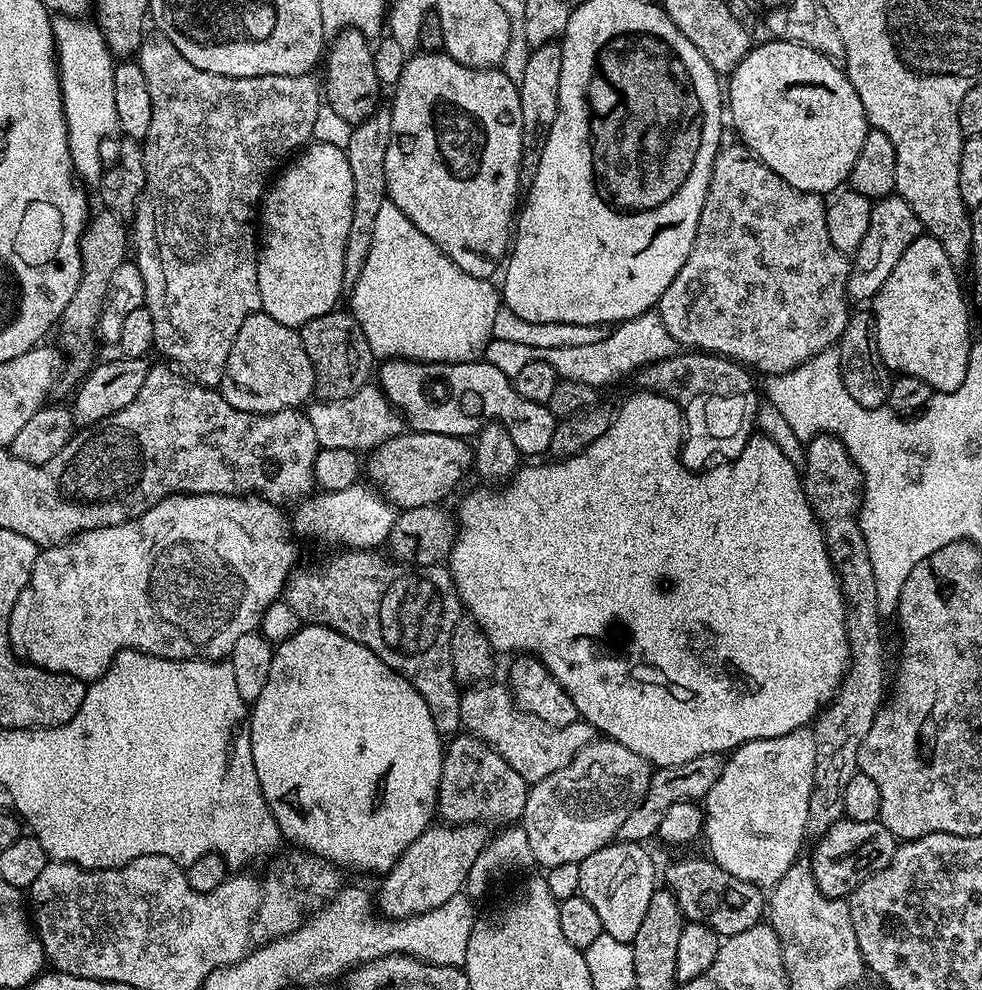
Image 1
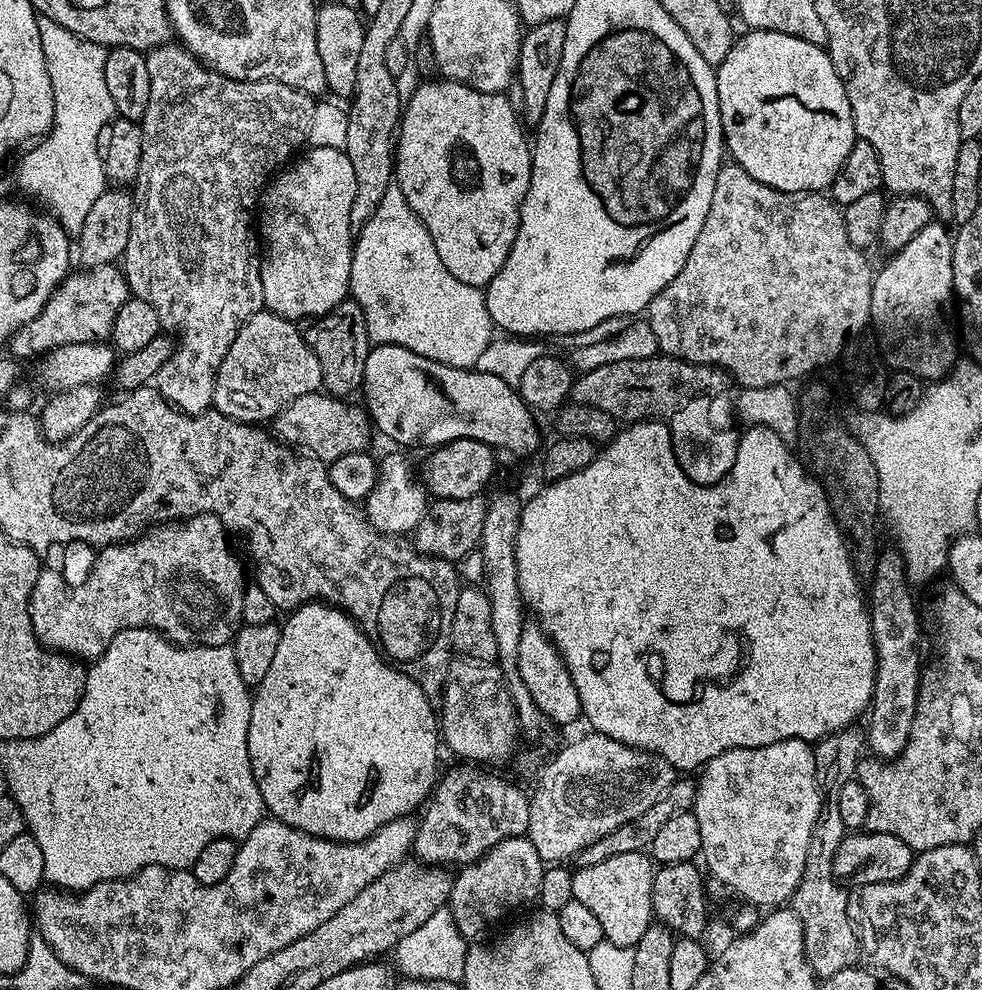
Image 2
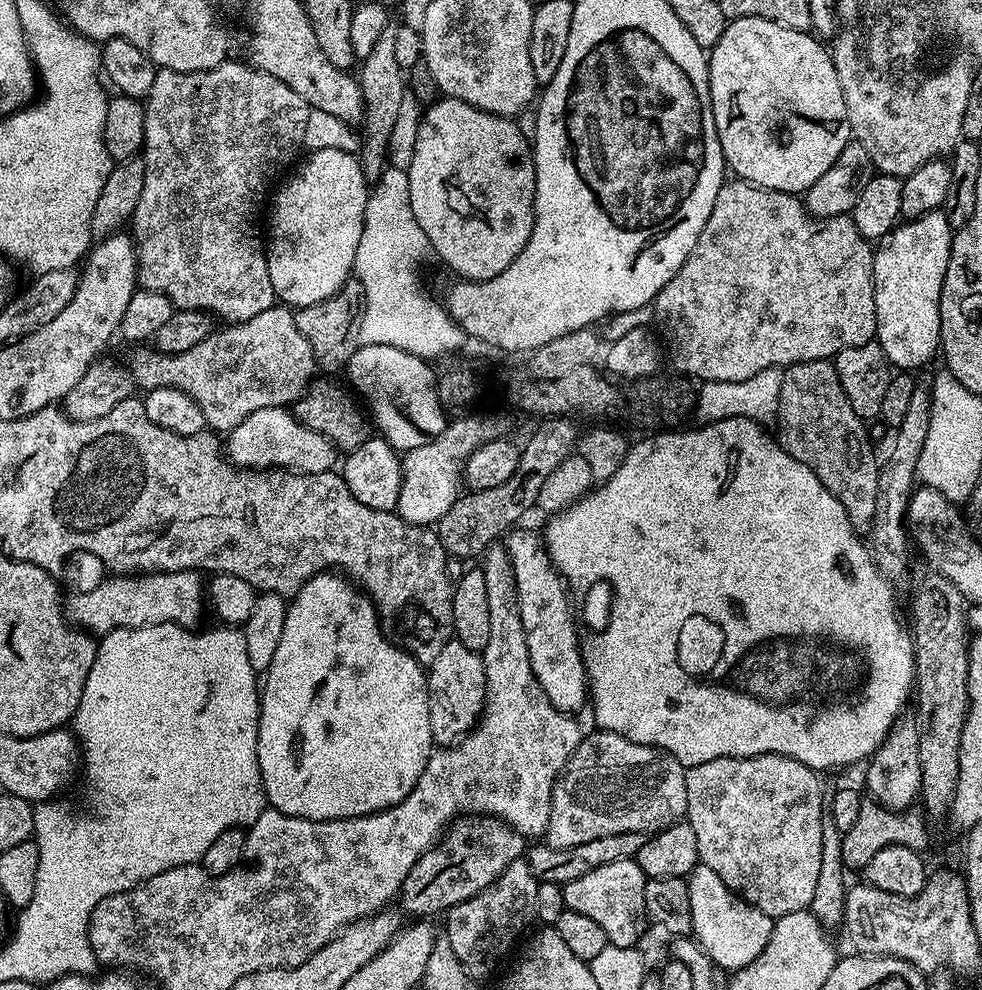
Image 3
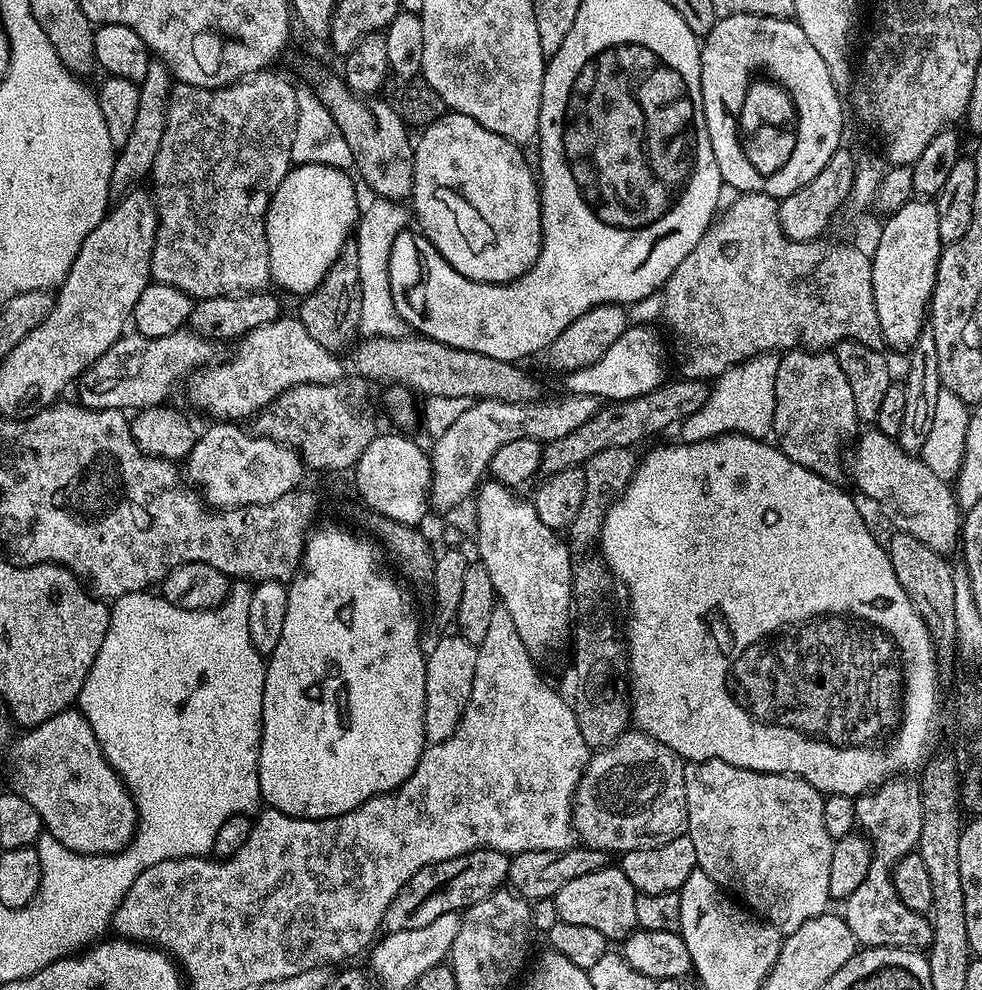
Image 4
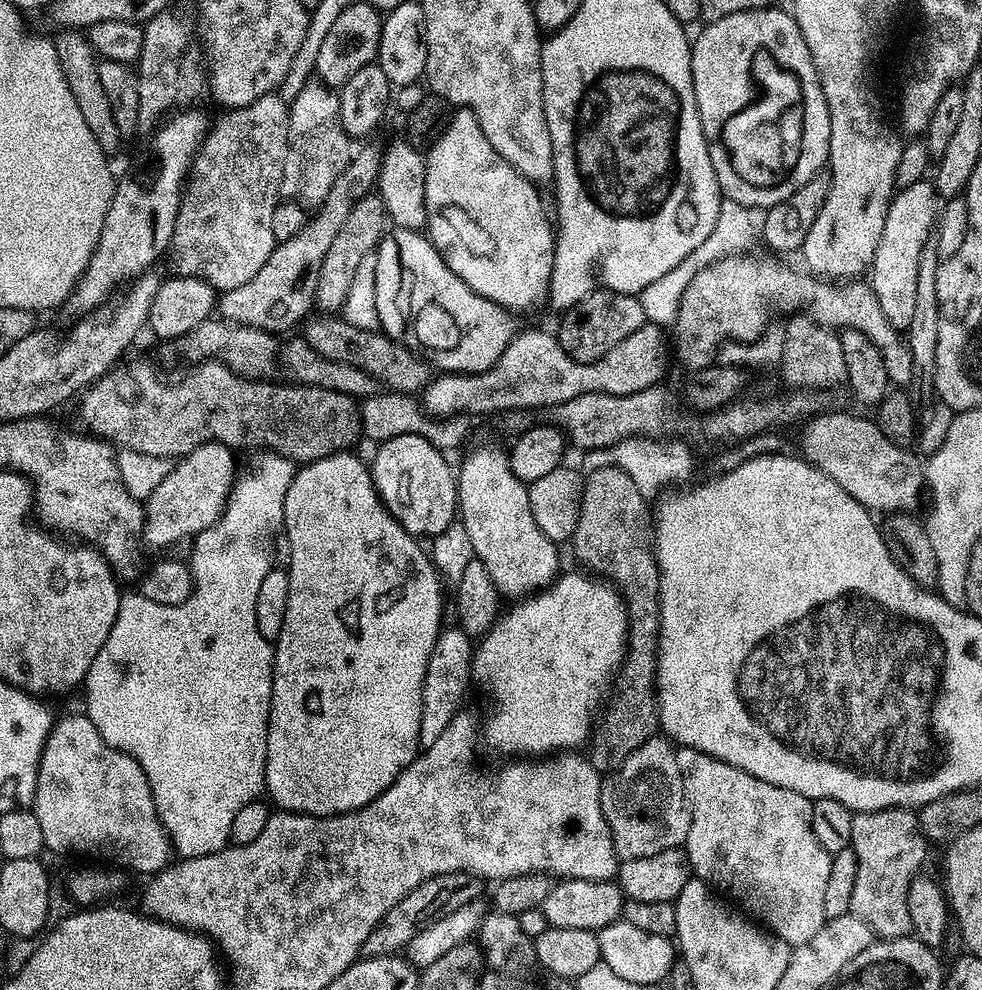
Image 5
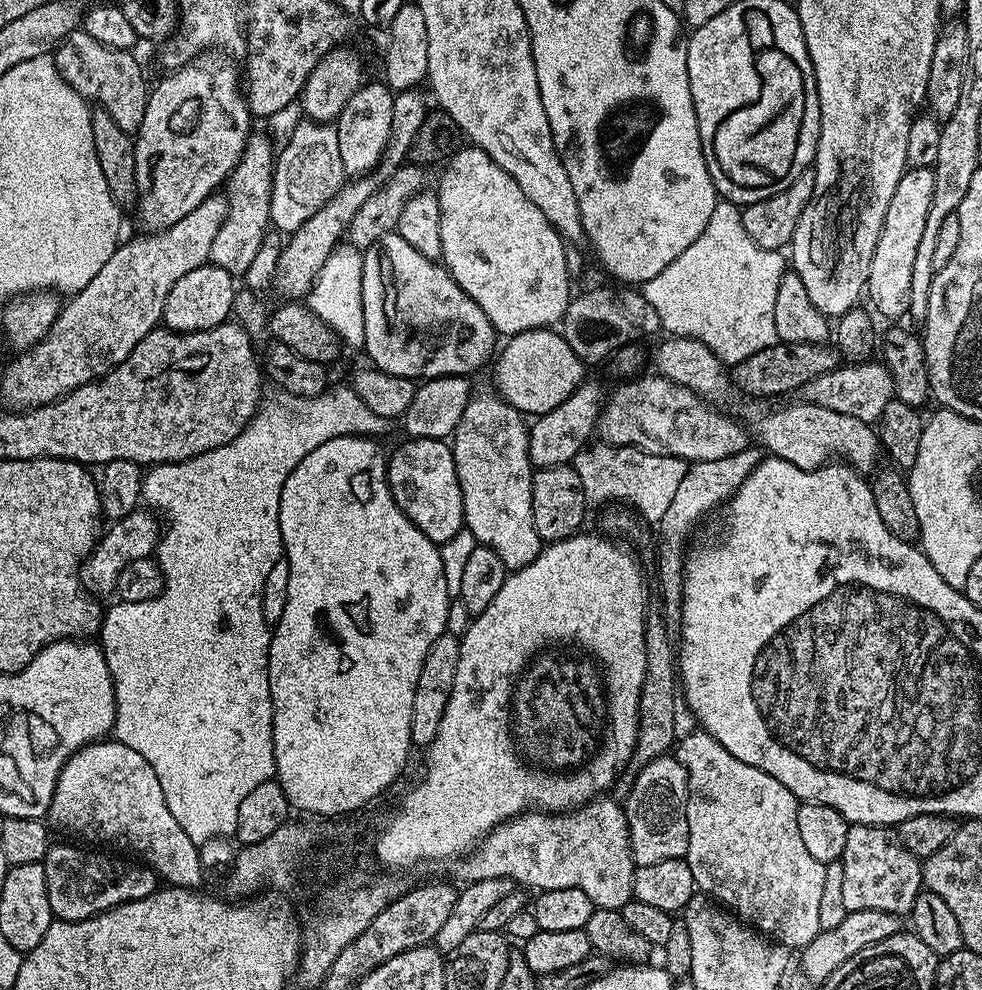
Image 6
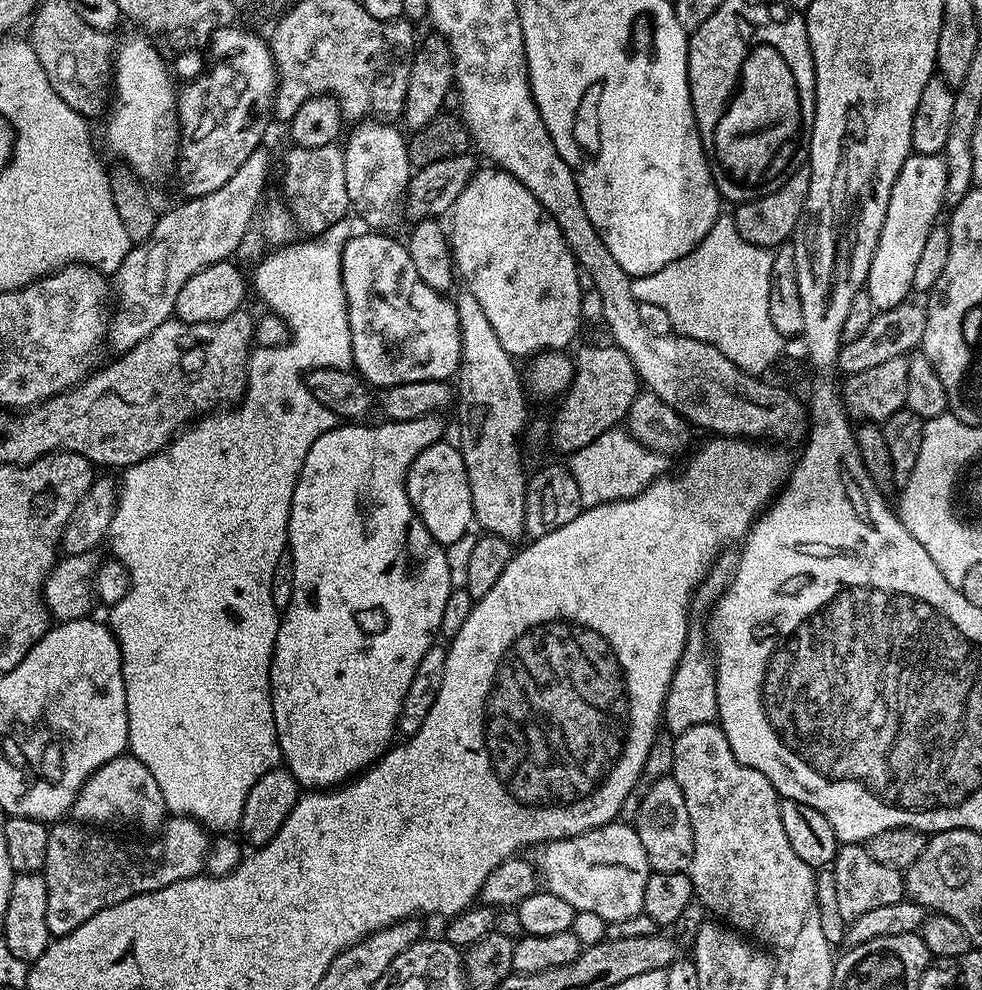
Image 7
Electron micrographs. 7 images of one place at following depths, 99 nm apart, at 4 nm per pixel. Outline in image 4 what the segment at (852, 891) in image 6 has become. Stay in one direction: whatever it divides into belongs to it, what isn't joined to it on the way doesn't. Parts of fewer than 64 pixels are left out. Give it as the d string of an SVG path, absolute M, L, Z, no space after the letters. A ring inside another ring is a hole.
M901 774L890 776L884 783L875 788L871 794L855 797L856 823L859 831L868 837L872 844L872 861L867 878L850 894L850 898L843 901L842 915L846 926L850 926L850 934L854 934L857 945L865 948L915 948L927 949L932 942L932 926L929 919L916 911L910 910L904 902L898 898L898 894L892 885L892 871L903 856L917 851L922 834L922 818L924 807L920 797L919 783L911 775Z

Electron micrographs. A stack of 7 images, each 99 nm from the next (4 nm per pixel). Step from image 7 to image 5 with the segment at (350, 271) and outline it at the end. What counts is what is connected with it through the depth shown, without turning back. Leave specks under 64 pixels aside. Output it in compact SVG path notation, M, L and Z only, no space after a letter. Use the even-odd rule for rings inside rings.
M389 227L381 238L380 243L374 249L376 258L376 285L374 286L374 298L378 306L378 322L380 323L379 331L383 332L392 340L399 340L405 348L420 350L424 347L426 351L433 352L430 356L431 363L435 365L439 371L444 374L471 374L473 372L485 372L490 366L494 366L494 362L498 362L498 358L502 358L502 350L506 350L506 346L510 346L510 342L516 337L518 325L516 325L517 317L508 309L498 306L494 302L490 302L486 298L482 298L482 294L478 294L474 290L470 290L470 286L466 286L466 282L462 278L458 278L454 274L454 270L450 270L450 266L446 266L446 262L440 256L440 251L433 246L432 241L427 235L420 232L411 232L405 228Z

